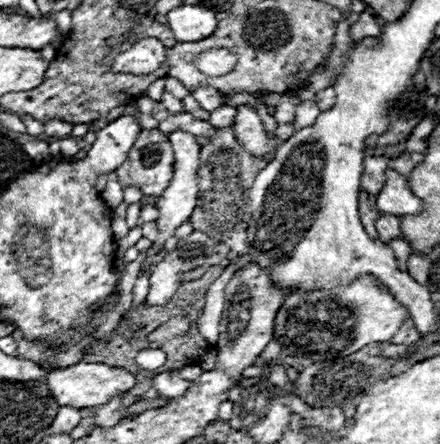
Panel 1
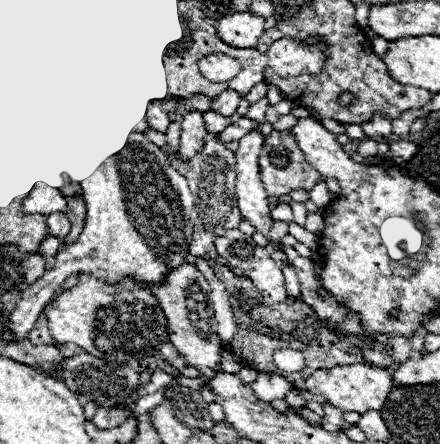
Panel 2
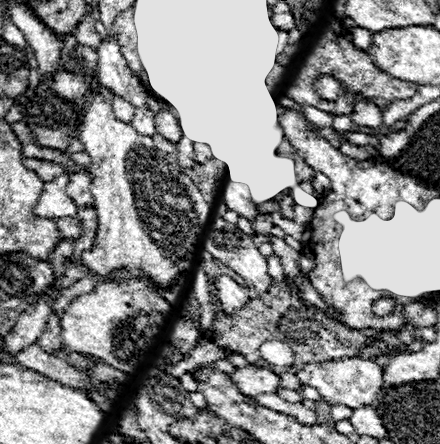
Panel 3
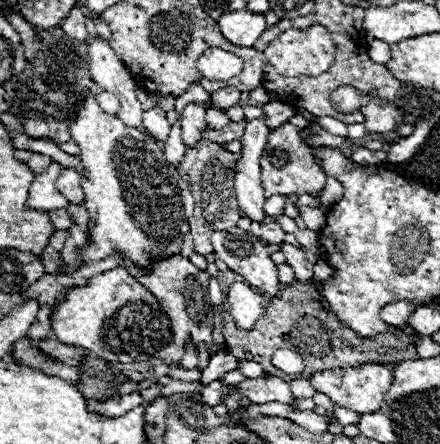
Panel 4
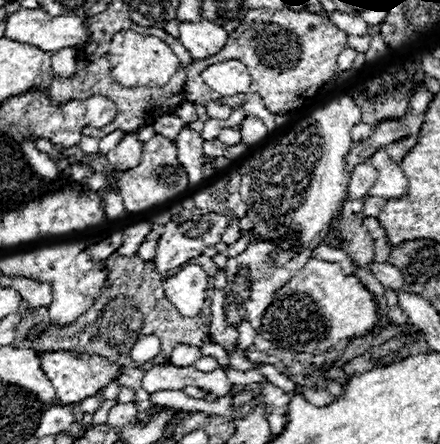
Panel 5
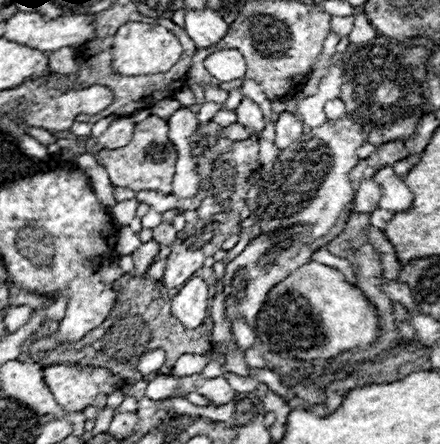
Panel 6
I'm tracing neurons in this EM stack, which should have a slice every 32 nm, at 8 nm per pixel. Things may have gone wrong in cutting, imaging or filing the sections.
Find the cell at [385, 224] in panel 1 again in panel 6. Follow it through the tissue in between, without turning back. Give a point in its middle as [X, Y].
[378, 219]

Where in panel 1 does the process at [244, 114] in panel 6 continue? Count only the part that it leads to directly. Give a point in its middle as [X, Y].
[253, 135]

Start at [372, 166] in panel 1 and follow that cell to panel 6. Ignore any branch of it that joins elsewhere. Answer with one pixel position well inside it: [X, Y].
[366, 198]

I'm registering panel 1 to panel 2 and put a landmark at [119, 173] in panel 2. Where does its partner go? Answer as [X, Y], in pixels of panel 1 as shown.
[324, 168]

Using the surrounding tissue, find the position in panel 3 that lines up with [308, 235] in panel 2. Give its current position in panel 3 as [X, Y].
[296, 228]

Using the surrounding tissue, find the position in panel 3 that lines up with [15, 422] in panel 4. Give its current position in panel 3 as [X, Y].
[27, 430]

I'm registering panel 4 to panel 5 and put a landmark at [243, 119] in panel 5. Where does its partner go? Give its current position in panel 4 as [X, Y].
[204, 102]

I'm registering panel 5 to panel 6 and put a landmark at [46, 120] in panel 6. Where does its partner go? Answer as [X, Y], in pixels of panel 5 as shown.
[54, 132]

